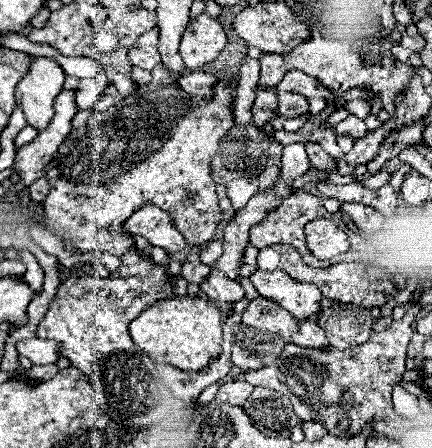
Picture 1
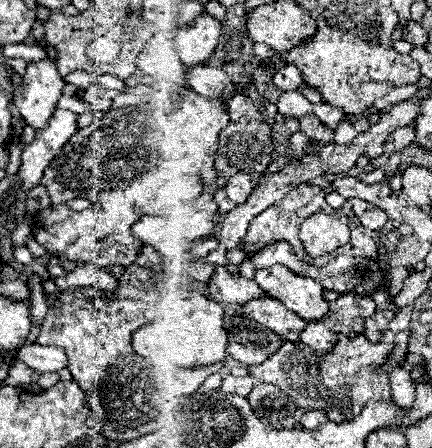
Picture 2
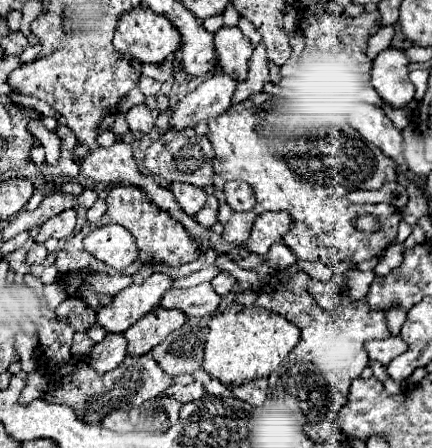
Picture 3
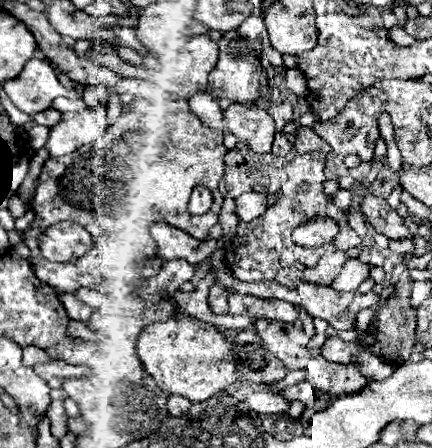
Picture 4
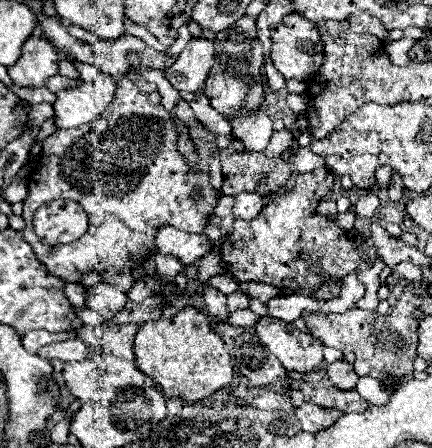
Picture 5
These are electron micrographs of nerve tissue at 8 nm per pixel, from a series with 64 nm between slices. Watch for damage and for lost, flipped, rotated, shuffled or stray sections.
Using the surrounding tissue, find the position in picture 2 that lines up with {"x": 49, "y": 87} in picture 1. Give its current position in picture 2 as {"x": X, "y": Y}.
{"x": 49, "y": 94}

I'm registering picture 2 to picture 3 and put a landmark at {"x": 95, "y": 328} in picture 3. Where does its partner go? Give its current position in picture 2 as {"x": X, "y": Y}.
{"x": 336, "y": 321}

